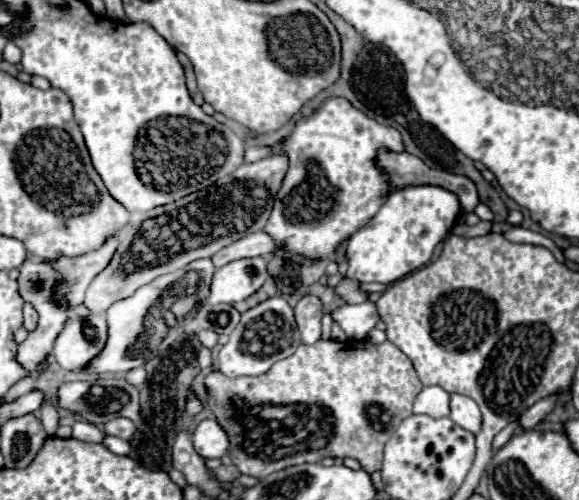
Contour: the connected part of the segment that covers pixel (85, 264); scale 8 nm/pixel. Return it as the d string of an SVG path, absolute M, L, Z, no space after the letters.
M118 237L108 239L98 251L80 255L80 257L60 257L50 261L60 273L64 273L64 283L56 287L56 297L60 303L66 303L70 307L76 307L84 301L86 287L90 281L110 263L116 247L118 247Z

